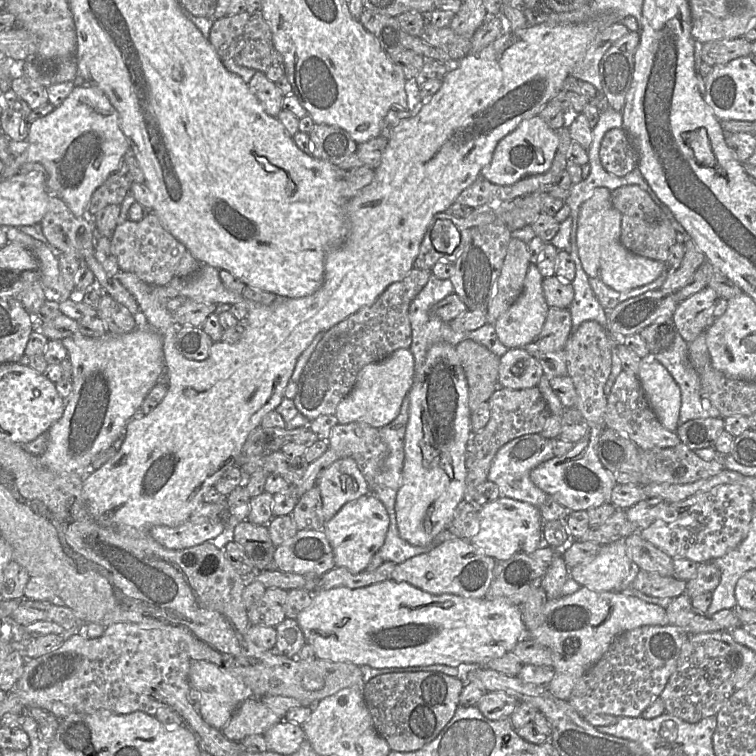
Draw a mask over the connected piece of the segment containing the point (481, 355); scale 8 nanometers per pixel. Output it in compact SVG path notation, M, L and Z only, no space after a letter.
M465 340L455 346L468 383L470 412L488 402L498 386L500 357L485 346Z

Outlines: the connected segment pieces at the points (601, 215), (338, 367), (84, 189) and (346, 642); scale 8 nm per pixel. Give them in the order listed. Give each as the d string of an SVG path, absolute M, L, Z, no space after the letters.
M596 187L580 208L577 222L577 247L583 269L616 291L628 291L657 279L667 268L666 262L629 252L621 243L621 215L612 203L611 191Z
M412 268L404 279L389 285L372 305L361 308L322 334L297 383L293 401L299 413L311 422L321 415L334 415L364 366L384 360L398 349L409 349L410 304L430 276L431 270Z
M89 84L75 86L60 106L32 121L27 140L29 147L22 154L15 156L12 162L6 164L1 174L3 179L18 174L25 163L40 163L49 174L47 180L49 195L58 195L76 217L87 215L87 207L93 193L111 174L116 173L119 165L124 161L126 152L131 148L121 128L117 110L102 91Z
M386 580L361 588L342 586L317 590L312 603L296 621L315 656L333 662L350 662L373 668L405 668L441 664L458 669L484 667L495 658L511 652L525 635L521 607L505 598L465 598L453 594L433 595L407 582Z

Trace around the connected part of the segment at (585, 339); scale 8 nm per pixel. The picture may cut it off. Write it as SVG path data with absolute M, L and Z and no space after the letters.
M584 321L576 332L572 333L563 349L566 355L567 374L571 377L577 392L576 409L587 420L588 424L599 424L604 427L604 414L607 396L604 386L611 372L612 351L622 338L615 337L596 321Z

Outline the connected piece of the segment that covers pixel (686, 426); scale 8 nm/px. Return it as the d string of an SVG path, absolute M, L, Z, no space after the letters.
M708 417L688 420L677 427L681 442L691 450L715 447L719 434L724 429L722 417Z

